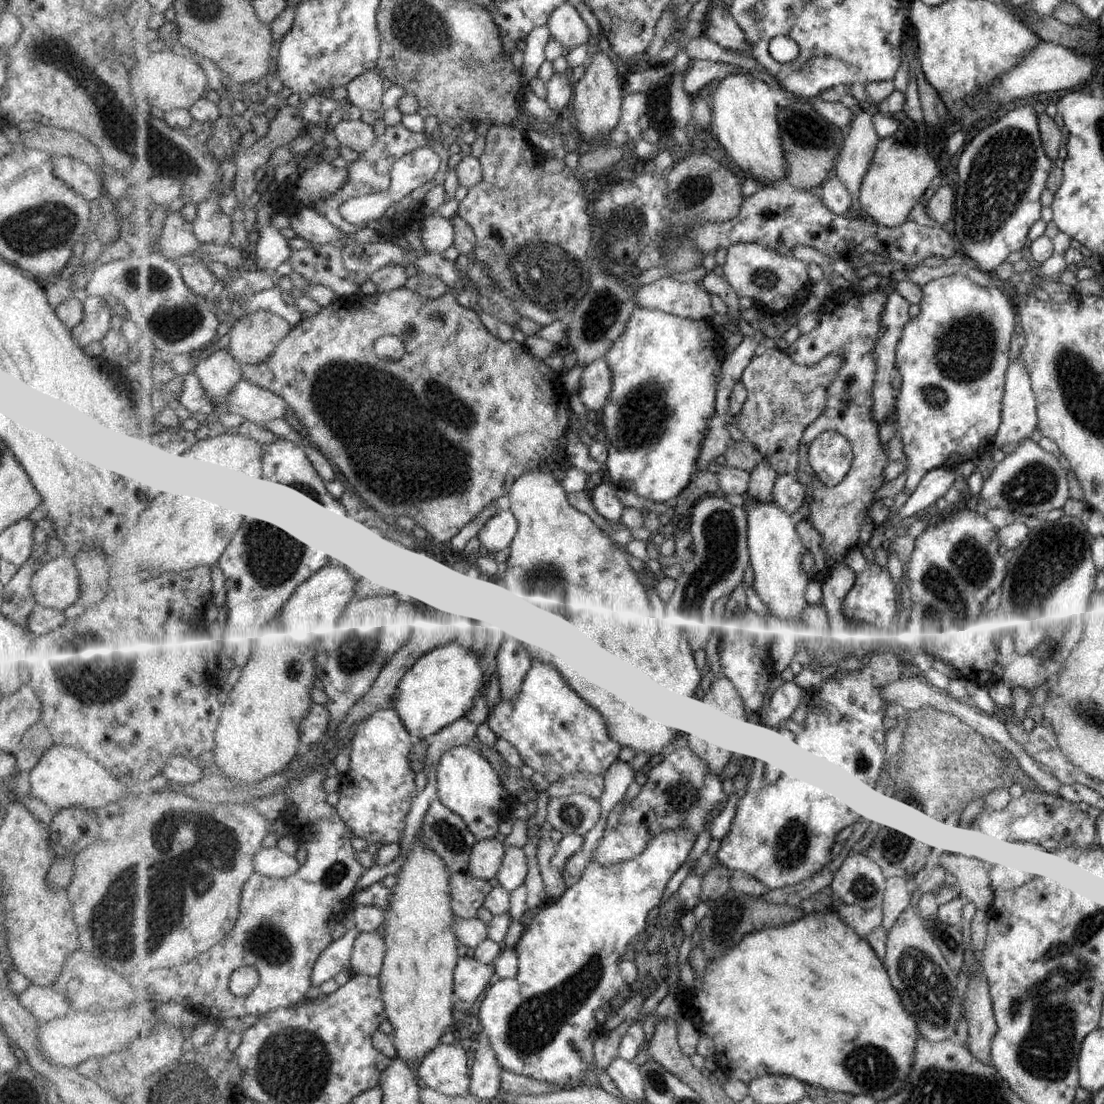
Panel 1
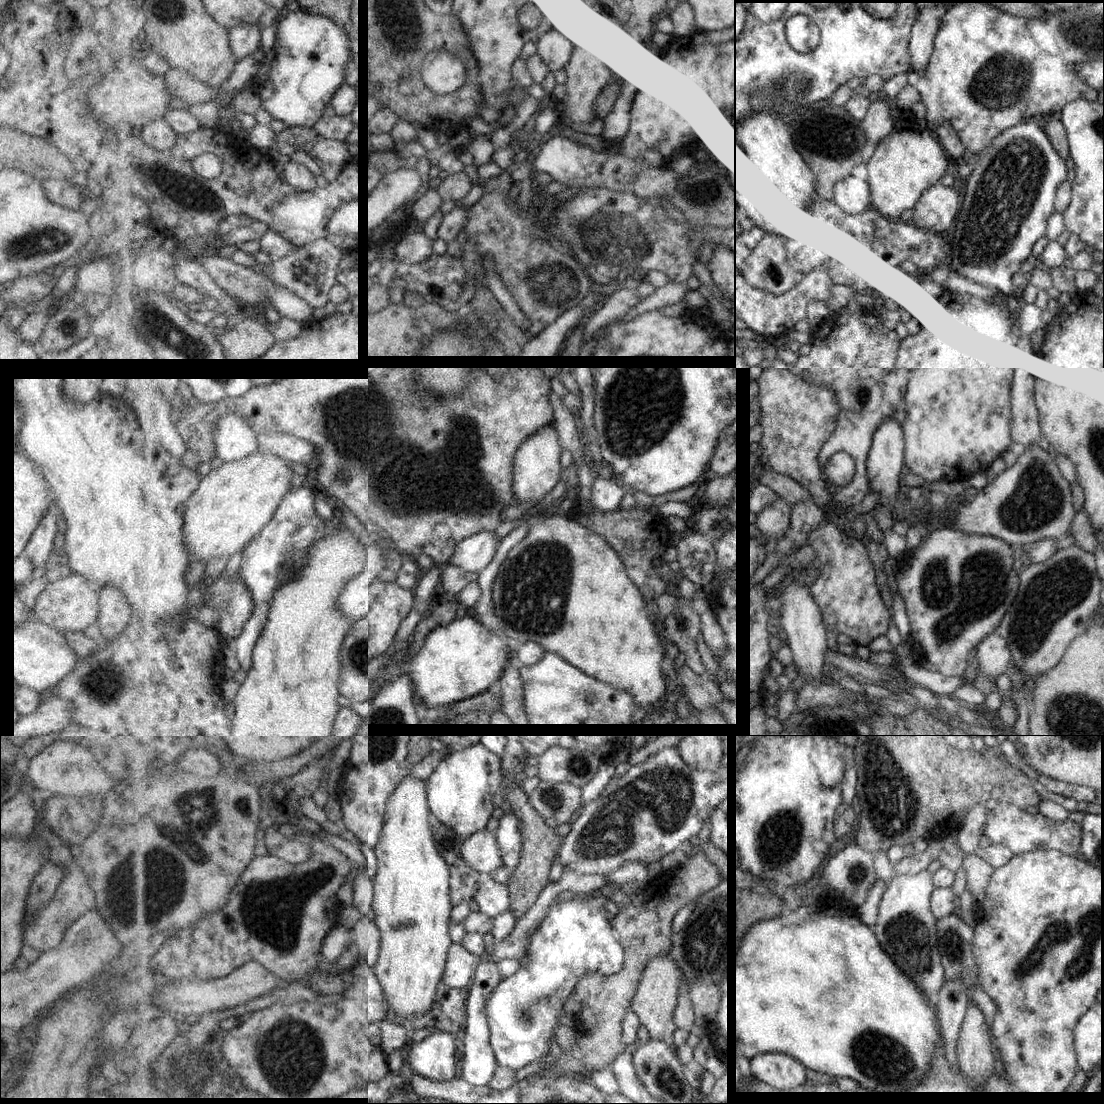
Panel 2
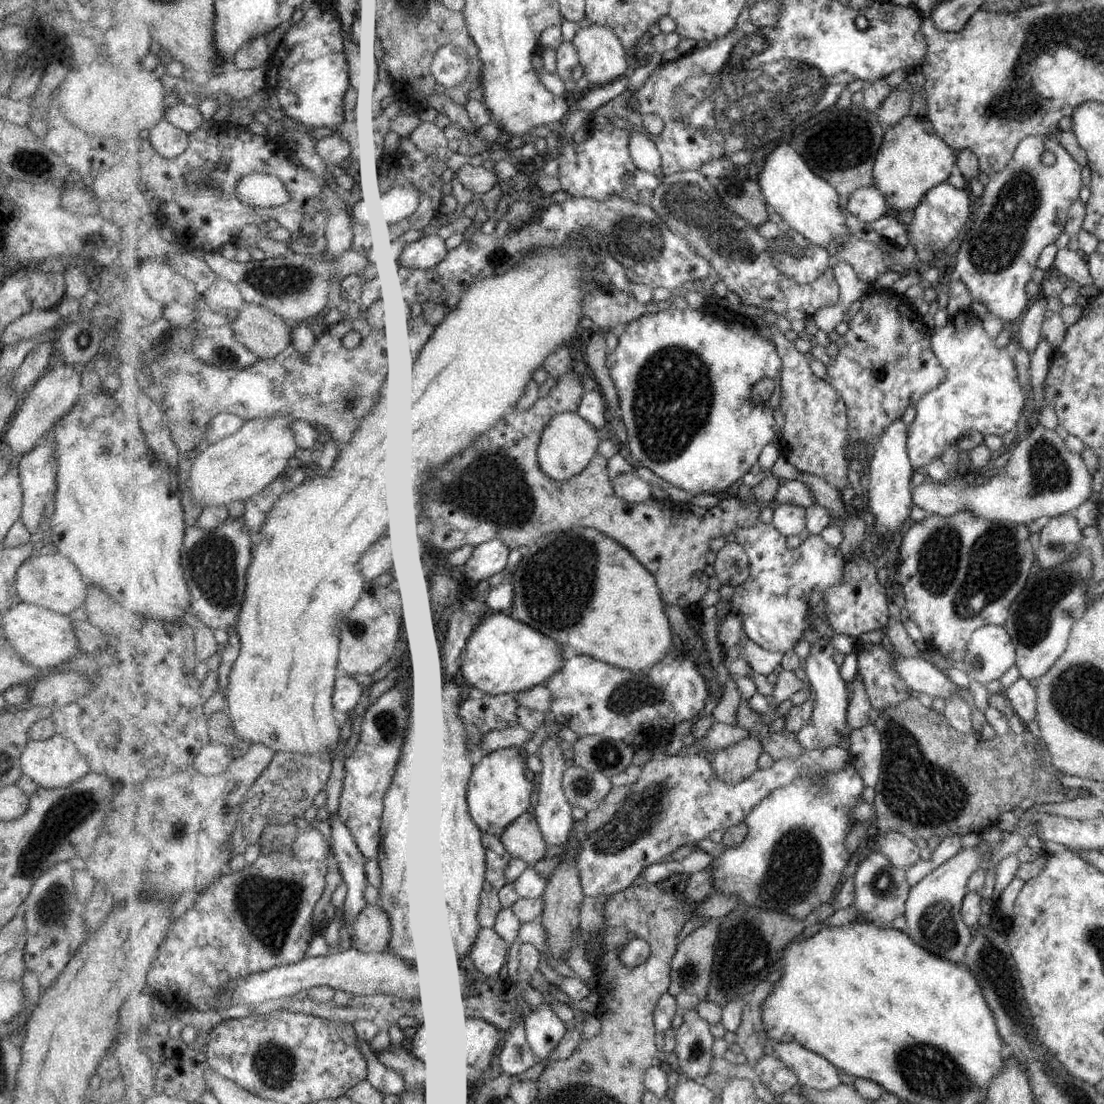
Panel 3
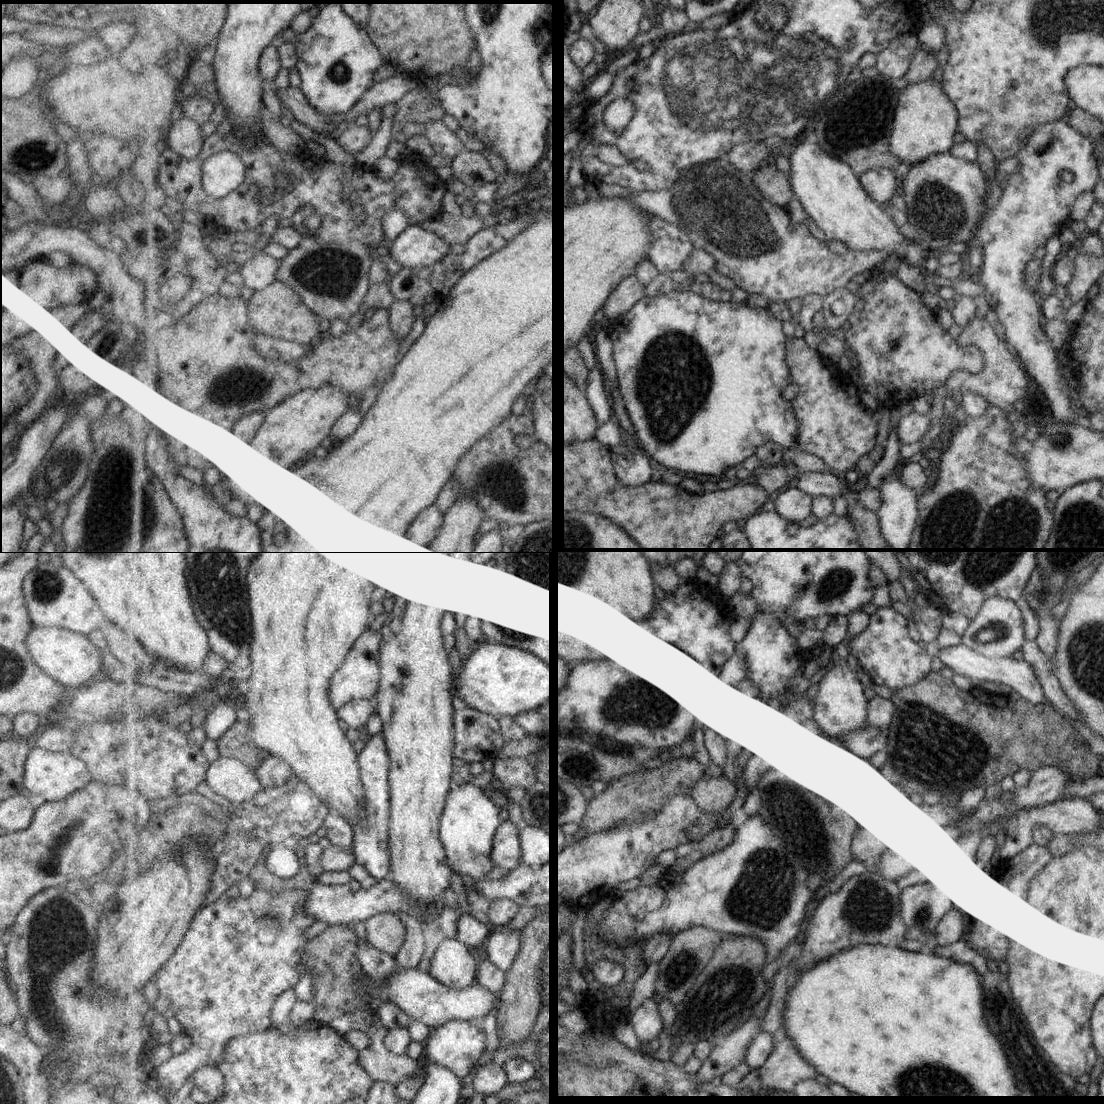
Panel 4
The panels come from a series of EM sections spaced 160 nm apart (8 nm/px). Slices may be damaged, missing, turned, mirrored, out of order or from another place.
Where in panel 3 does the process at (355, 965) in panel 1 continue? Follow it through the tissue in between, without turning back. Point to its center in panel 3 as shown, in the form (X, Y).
(371, 931)

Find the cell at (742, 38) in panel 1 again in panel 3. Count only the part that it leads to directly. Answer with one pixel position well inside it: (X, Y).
(706, 5)

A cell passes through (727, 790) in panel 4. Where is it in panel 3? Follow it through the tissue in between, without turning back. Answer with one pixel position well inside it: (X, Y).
(734, 764)

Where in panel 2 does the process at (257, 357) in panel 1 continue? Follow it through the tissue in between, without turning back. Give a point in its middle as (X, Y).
(247, 339)

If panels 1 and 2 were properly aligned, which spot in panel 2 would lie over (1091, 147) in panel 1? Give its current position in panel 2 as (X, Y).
(1098, 148)

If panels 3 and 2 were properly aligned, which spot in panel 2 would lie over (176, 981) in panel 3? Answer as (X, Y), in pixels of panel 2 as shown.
(187, 976)

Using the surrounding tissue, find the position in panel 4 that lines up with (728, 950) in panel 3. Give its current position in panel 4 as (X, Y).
(708, 966)

